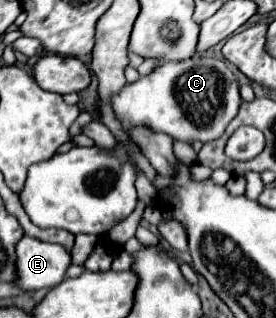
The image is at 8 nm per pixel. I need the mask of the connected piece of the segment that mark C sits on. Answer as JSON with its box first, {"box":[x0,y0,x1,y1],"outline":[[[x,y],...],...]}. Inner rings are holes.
{"box":[113,56,241,146],"outline":[[[193,56],[189,60],[165,62],[151,74],[141,76],[137,82],[125,84],[117,96],[113,96],[113,114],[127,134],[127,142],[137,146],[129,136],[129,130],[143,126],[151,132],[169,134],[175,140],[193,144],[195,140],[207,144],[217,140],[227,124],[237,116],[241,106],[239,84],[225,60]]]}

